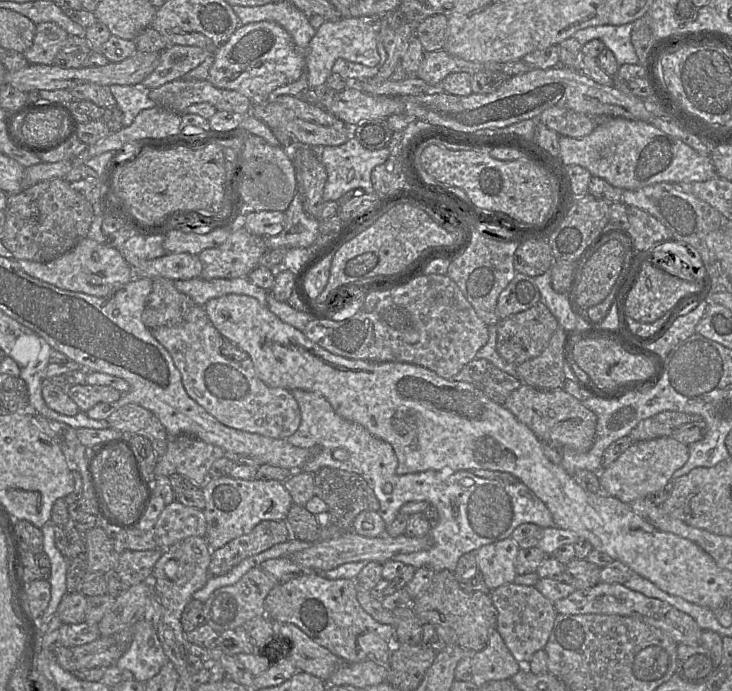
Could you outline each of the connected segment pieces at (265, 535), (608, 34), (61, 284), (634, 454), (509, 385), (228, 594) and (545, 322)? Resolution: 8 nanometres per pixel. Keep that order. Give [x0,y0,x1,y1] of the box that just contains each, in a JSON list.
[[208,520,292,577],[573,23,639,66],[17,237,134,297],[599,436,689,504],[451,358,522,405],[204,568,280,633],[496,301,559,365]]

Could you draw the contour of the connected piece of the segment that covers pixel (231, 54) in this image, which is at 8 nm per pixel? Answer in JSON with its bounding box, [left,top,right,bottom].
[207,21,305,104]

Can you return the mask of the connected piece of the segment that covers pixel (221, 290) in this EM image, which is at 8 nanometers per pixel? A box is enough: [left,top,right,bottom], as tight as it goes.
[174,277,267,307]

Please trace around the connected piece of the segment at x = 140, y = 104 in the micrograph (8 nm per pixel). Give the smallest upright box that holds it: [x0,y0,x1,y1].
[109,85,156,127]

